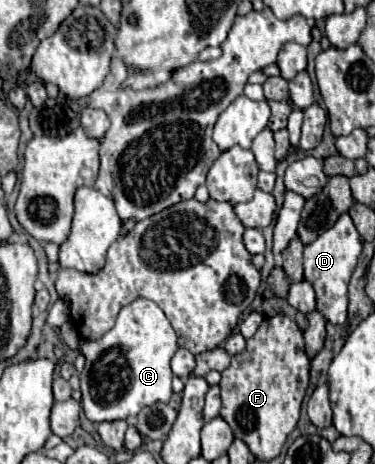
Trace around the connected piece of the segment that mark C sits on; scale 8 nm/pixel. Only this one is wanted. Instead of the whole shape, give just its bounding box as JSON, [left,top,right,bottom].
[78,298,178,422]

